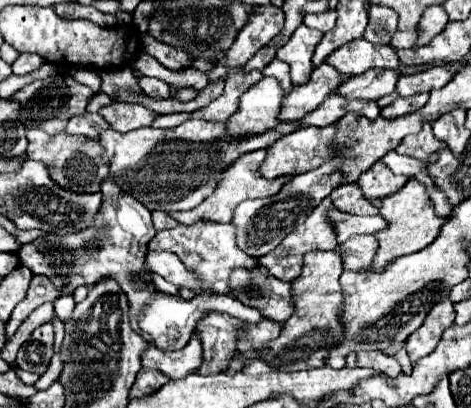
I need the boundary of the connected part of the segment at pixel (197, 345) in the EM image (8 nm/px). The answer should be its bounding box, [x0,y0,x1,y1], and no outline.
[143,335,203,379]

